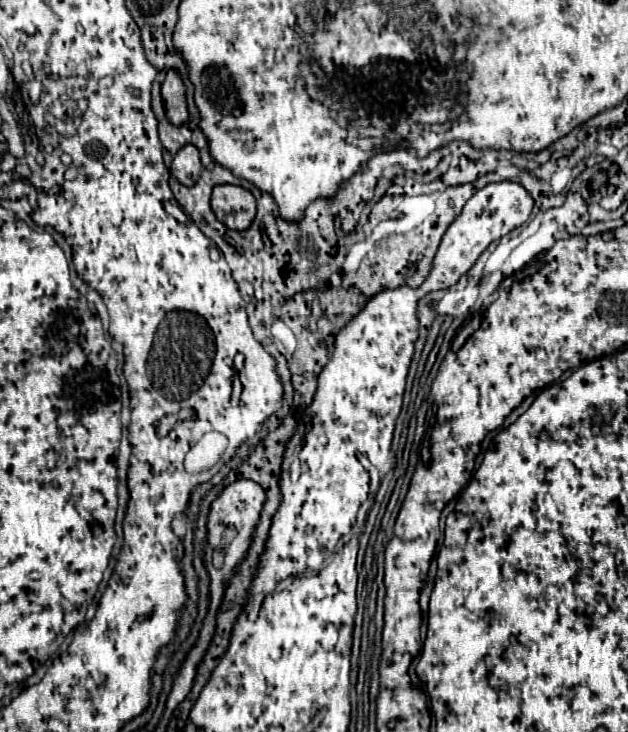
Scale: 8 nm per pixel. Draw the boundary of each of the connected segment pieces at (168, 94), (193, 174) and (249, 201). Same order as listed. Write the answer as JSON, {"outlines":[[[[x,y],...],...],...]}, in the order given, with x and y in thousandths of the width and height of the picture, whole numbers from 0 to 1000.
{"outlines":[[[[268,96],[264,109],[258,112],[258,134],[264,158],[274,169],[293,169],[299,164],[299,145],[296,145],[296,117],[280,96]]],[[[306,197],[287,202],[280,216],[274,219],[274,227],[271,227],[274,240],[283,243],[283,249],[290,249],[293,254],[309,254],[318,240],[318,232],[322,232],[318,208]]],[[[350,251],[338,260],[338,287],[363,311],[392,314],[408,292],[408,270],[385,254]]]]}

